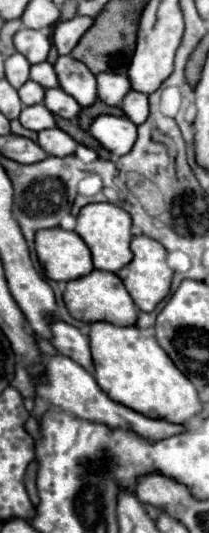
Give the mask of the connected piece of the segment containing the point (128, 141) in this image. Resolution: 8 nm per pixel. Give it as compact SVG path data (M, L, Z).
M97 116L89 132L95 140L99 140L101 146L105 146L113 154L113 158L127 154L137 140L137 126L123 116Z

